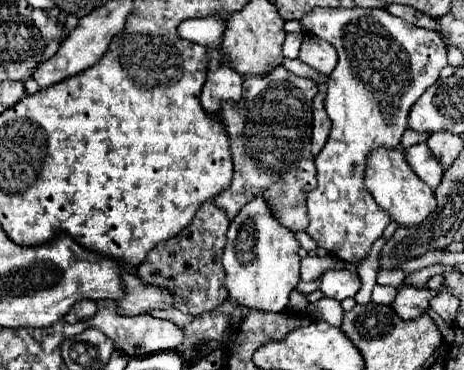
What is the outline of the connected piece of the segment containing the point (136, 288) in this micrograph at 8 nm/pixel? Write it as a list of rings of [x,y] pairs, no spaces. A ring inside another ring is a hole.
[[[125,273],[123,283],[125,297],[117,301],[121,315],[141,315],[151,309],[173,309],[175,295],[171,289],[145,285],[143,279],[139,279],[135,273]]]

